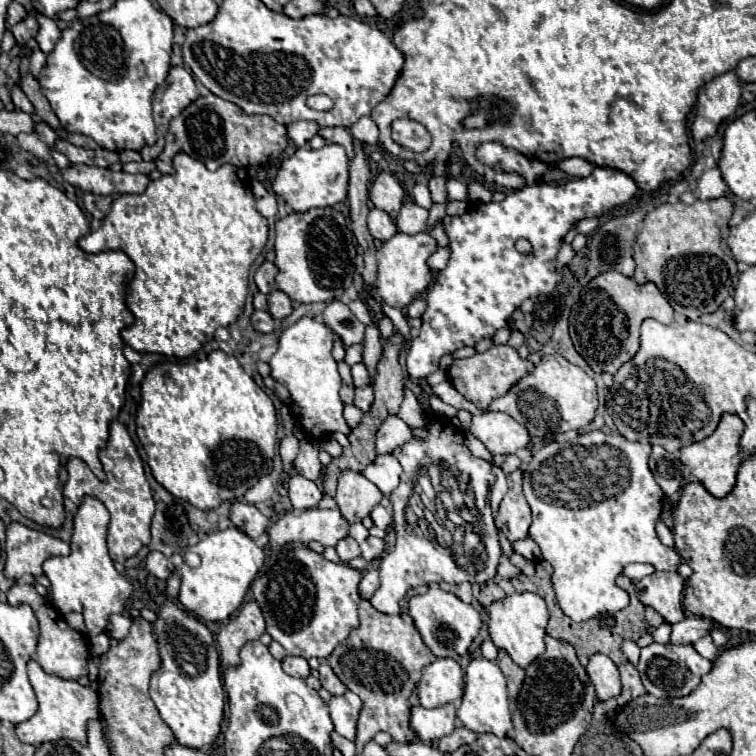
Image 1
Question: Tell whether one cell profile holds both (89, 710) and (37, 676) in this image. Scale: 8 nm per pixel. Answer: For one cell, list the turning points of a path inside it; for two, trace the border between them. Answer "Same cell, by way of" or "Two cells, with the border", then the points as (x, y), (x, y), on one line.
Same cell, by way of (66, 706)

